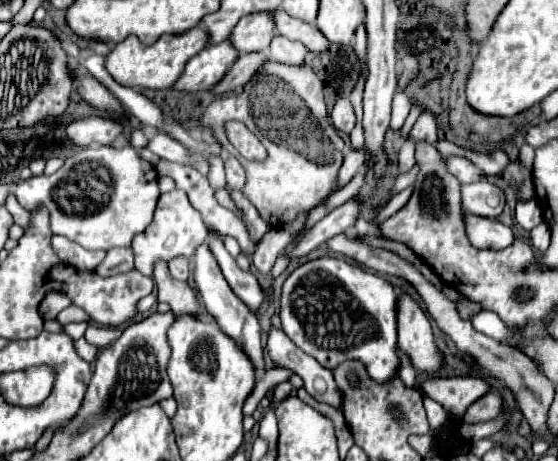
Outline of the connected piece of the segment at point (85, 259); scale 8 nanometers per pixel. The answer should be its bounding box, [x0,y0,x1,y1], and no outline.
[51,235,107,271]

